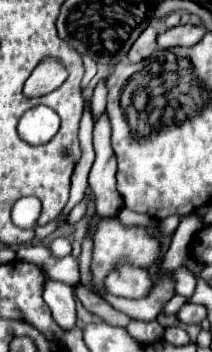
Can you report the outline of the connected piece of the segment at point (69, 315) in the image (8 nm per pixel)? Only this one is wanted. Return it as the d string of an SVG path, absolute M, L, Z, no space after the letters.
M47 278L43 298L45 298L47 306L51 308L55 322L63 330L73 330L75 328L75 302L73 302L71 286Z

